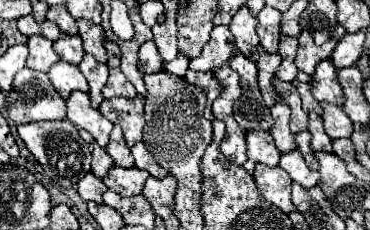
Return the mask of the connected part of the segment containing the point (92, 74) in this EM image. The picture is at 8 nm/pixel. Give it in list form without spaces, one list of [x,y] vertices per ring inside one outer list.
[[[85,54],[81,64],[79,64],[79,70],[83,72],[83,76],[87,78],[89,82],[89,98],[91,98],[91,108],[99,108],[99,104],[103,102],[103,96],[101,96],[101,88],[105,86],[107,82],[107,76],[109,76],[109,70],[105,64],[97,62],[91,54]]]

